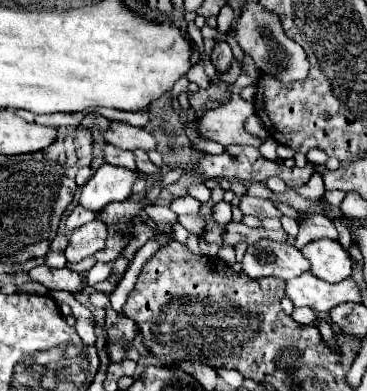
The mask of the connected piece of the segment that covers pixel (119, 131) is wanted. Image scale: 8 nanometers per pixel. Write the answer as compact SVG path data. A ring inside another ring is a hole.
M111 122L111 128L105 132L103 138L105 142L123 150L155 150L155 138L145 128L135 128L127 122Z

